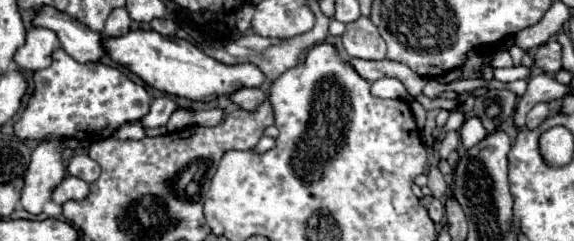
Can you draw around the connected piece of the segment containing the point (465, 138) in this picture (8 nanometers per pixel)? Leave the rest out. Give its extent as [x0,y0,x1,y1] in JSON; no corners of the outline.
[459,118,487,150]

